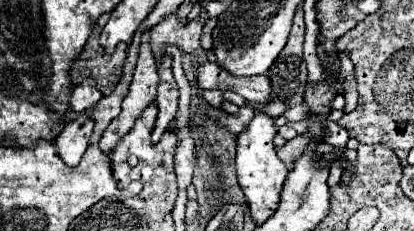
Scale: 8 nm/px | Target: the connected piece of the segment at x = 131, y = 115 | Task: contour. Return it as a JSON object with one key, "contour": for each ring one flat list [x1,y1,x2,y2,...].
{"contour":[[145,30,143,38,141,38,135,74,133,74,129,92,121,104,121,114,115,120,111,120,111,124,107,126,107,130,103,132,103,136,99,140,99,146,103,146,105,152,111,152,115,148,119,138,123,134,127,134,127,130,131,130,135,116,139,116,139,112,143,112,143,108,147,104,151,104,157,96,159,76,157,76,157,62,155,62,149,38,151,38,151,30]]}

